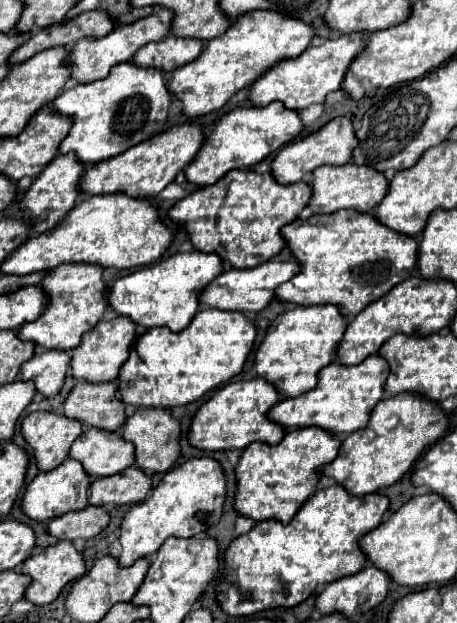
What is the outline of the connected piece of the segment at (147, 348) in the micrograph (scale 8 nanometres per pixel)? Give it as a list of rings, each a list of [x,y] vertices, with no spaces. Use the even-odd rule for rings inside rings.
[[[200,309],[190,321],[188,329],[180,333],[172,333],[166,327],[148,329],[134,341],[130,357],[122,365],[120,375],[114,379],[116,397],[124,405],[134,405],[134,407],[142,405],[142,407],[172,409],[176,405],[188,405],[242,371],[244,361],[252,351],[254,337],[256,337],[256,327],[250,319],[246,319],[242,313],[236,311],[218,311],[218,309]]]

